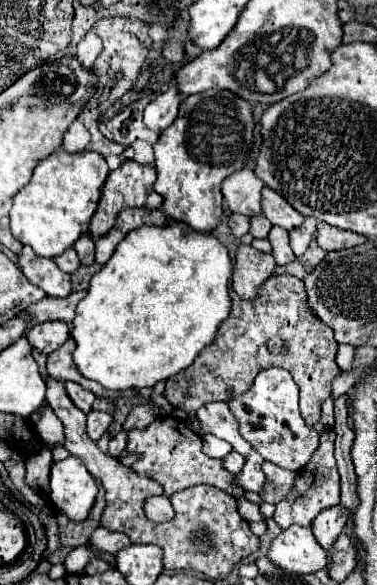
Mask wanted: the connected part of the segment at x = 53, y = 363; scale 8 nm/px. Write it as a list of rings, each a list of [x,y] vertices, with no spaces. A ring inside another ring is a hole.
[[[68,340],[62,348],[48,354],[48,372],[50,372],[50,376],[54,376],[58,380],[72,380],[72,382],[88,388],[92,394],[118,398],[118,394],[110,394],[110,390],[98,386],[98,382],[90,382],[86,378],[80,378],[80,374],[74,370],[74,364],[72,364],[72,352],[74,352],[74,340]]]

